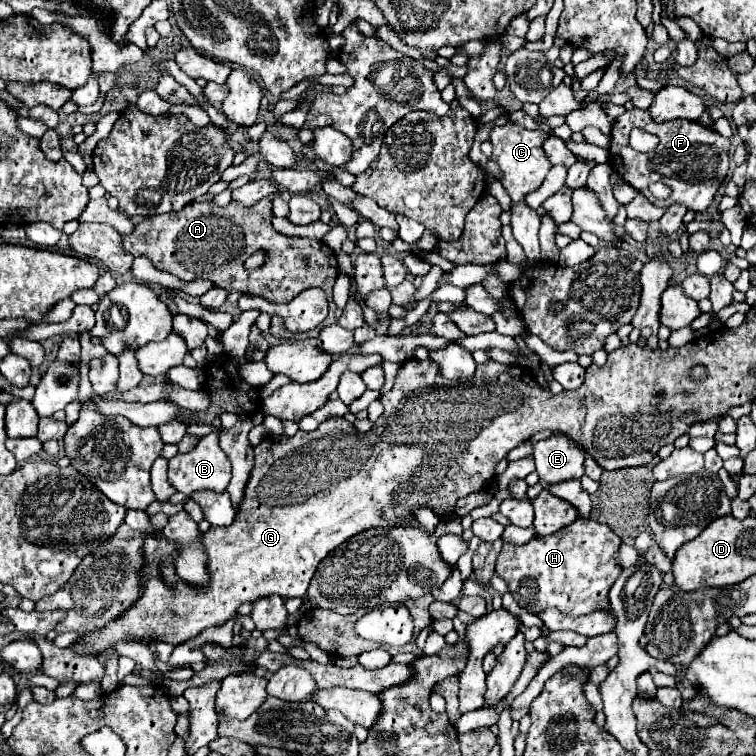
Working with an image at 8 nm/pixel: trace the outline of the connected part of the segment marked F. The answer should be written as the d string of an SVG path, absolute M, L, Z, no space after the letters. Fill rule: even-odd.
M632 109L614 121L608 149L610 165L628 185L640 191L652 205L670 207L672 203L680 203L694 213L704 213L712 203L722 179L728 173L730 141L720 133L716 133L714 129L702 127L700 123L686 123L684 119L676 119L674 123L654 123L648 113L650 111ZM634 127L646 129L648 133L660 139L660 145L654 149L654 153L638 153L630 147L628 133ZM650 181L662 181L672 189L672 195L668 199L654 199L652 193L648 191Z

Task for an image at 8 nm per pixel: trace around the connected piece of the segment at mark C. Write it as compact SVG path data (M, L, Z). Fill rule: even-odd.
M508 121L502 127L492 129L492 133L490 133L490 143L494 145L492 159L504 171L502 185L508 191L508 195L512 197L512 201L522 201L528 193L536 191L542 185L542 181L546 179L546 175L552 167L550 161L546 159L546 153L542 151L542 141L546 137L548 137L548 133L544 133L544 131L528 131L512 121Z

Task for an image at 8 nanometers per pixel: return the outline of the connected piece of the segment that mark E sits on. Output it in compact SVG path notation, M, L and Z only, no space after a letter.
M556 433L534 445L536 473L542 483L560 483L580 479L584 475L586 453L578 449L566 435Z

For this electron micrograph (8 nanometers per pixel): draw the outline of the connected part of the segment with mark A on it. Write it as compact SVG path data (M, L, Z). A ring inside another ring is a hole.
M260 199L252 207L244 207L236 201L230 201L226 207L202 201L190 203L176 213L146 217L134 225L132 233L122 235L122 243L124 249L134 257L148 257L156 269L168 271L184 283L194 279L210 279L228 291L260 295L272 303L290 303L300 291L308 287L322 287L330 303L330 313L324 323L336 323L332 287L338 277L338 261L334 251L322 241L286 237L272 227L270 219L272 203L268 199ZM256 251L266 251L264 267L246 271L242 263Z

